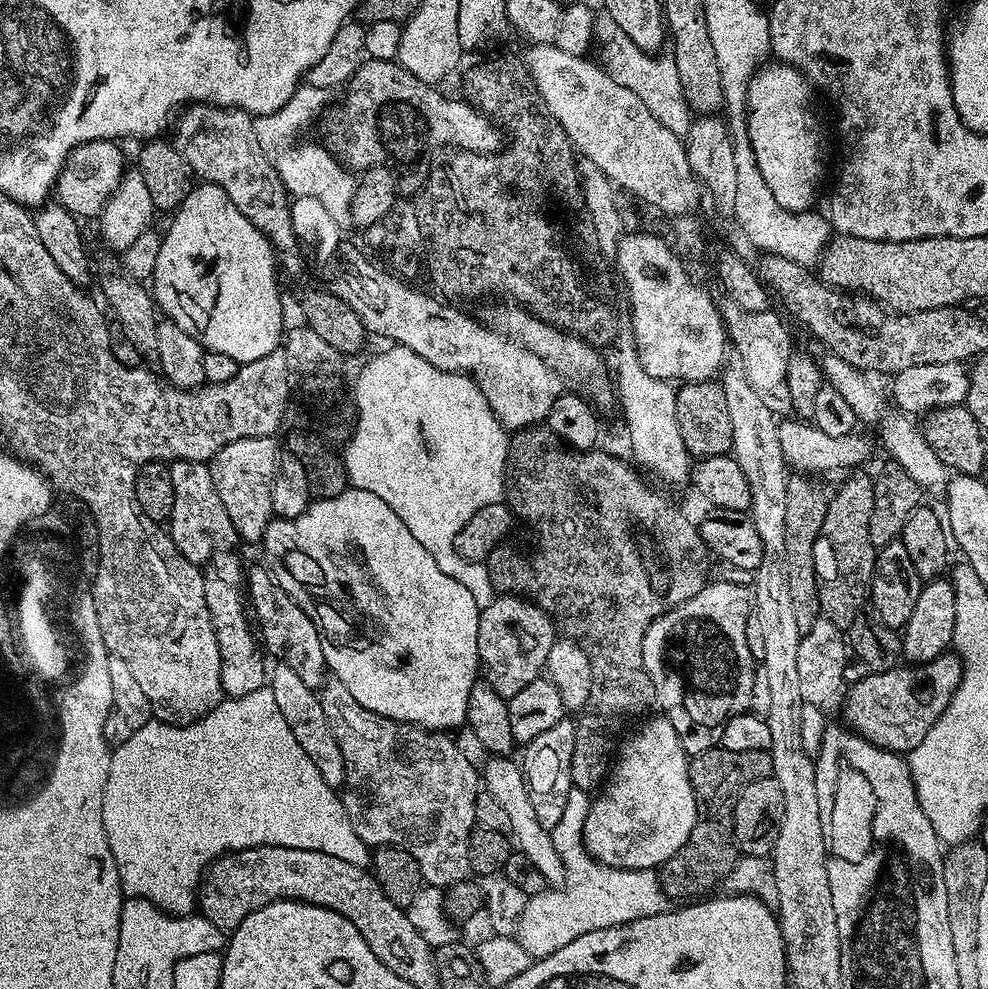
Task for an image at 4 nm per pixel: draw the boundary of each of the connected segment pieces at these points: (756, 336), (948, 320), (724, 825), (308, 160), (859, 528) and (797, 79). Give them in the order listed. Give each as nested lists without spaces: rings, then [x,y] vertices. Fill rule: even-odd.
[[[770,310],[767,316],[752,316],[752,320],[736,320],[736,334],[730,342],[734,351],[742,354],[742,366],[746,366],[746,378],[748,384],[754,386],[754,394],[758,394],[772,412],[783,413],[788,400],[788,367],[793,364],[794,356],[792,336],[777,311]]]
[[[764,254],[759,260],[758,274],[764,284],[776,290],[785,304],[800,315],[801,322],[828,347],[831,355],[844,359],[860,373],[895,374],[912,366],[972,360],[968,352],[960,348],[960,344],[968,344],[968,340],[956,336],[955,307],[897,314],[867,294],[853,294],[825,284],[815,271],[790,258]]]
[[[717,746],[691,757],[688,773],[696,795],[696,825],[686,843],[662,865],[663,871],[668,871],[662,876],[664,893],[673,901],[680,900],[676,902],[711,893],[708,891],[715,884],[723,885],[735,870],[738,849],[734,822],[728,813],[738,802],[738,794],[742,794],[750,782],[758,782],[773,775],[772,753],[762,750],[726,750]]]
[[[297,87],[286,106],[268,116],[255,117],[254,123],[260,148],[272,161],[286,191],[293,197],[305,196],[308,200],[321,200],[328,211],[329,222],[340,224],[346,220],[346,213],[352,206],[352,196],[356,192],[357,181],[352,180],[353,173],[327,147],[324,149],[315,148],[312,144],[295,144],[296,135],[327,106],[328,96],[330,92],[327,88]]]
[[[852,476],[836,492],[836,497],[828,500],[826,518],[822,530],[814,542],[814,566],[818,580],[818,602],[820,615],[842,630],[847,630],[865,611],[872,590],[872,576],[876,572],[878,549],[870,542],[870,514],[874,510],[874,480],[868,476]]]
[[[783,62],[771,63],[765,63],[757,71],[748,87],[748,137],[758,168],[762,170],[762,178],[766,186],[770,186],[770,194],[774,194],[774,202],[787,212],[807,212],[813,207],[816,179],[820,176],[820,120],[812,105],[814,89],[796,68]]]

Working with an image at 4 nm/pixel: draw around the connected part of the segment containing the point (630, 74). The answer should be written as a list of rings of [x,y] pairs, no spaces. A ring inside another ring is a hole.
[[[607,14],[599,17],[594,40],[598,48],[600,44],[599,63],[604,71],[610,74],[610,78],[614,78],[618,86],[626,86],[630,94],[638,94],[646,110],[650,110],[650,114],[654,114],[654,118],[658,118],[658,122],[662,122],[666,130],[672,130],[678,137],[687,137],[694,116],[682,94],[682,82],[678,82],[678,66],[675,59],[668,54],[664,56],[665,54],[644,52]]]

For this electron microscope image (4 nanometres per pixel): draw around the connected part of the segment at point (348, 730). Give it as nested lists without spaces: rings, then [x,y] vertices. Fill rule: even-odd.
[[[325,679],[318,695],[326,714],[326,722],[346,762],[342,799],[358,838],[362,838],[362,842],[369,846],[393,844],[395,848],[406,849],[420,863],[425,885],[443,890],[449,884],[469,879],[472,867],[468,847],[470,834],[477,827],[477,765],[471,764],[462,756],[451,735],[433,734],[431,731],[374,714],[354,702],[350,690],[346,690],[346,686],[342,686],[338,679]]]

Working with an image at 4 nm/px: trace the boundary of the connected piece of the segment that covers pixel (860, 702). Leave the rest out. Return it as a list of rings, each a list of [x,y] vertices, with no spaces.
[[[945,654],[919,666],[897,666],[885,672],[865,675],[865,680],[858,681],[852,689],[849,687],[848,697],[847,692],[843,697],[843,700],[845,699],[843,723],[866,742],[884,748],[888,752],[897,754],[912,752],[918,746],[918,742],[922,742],[922,738],[930,734],[930,728],[938,722],[938,718],[942,718],[946,706],[950,706],[963,673],[964,666],[960,663],[960,657]]]

